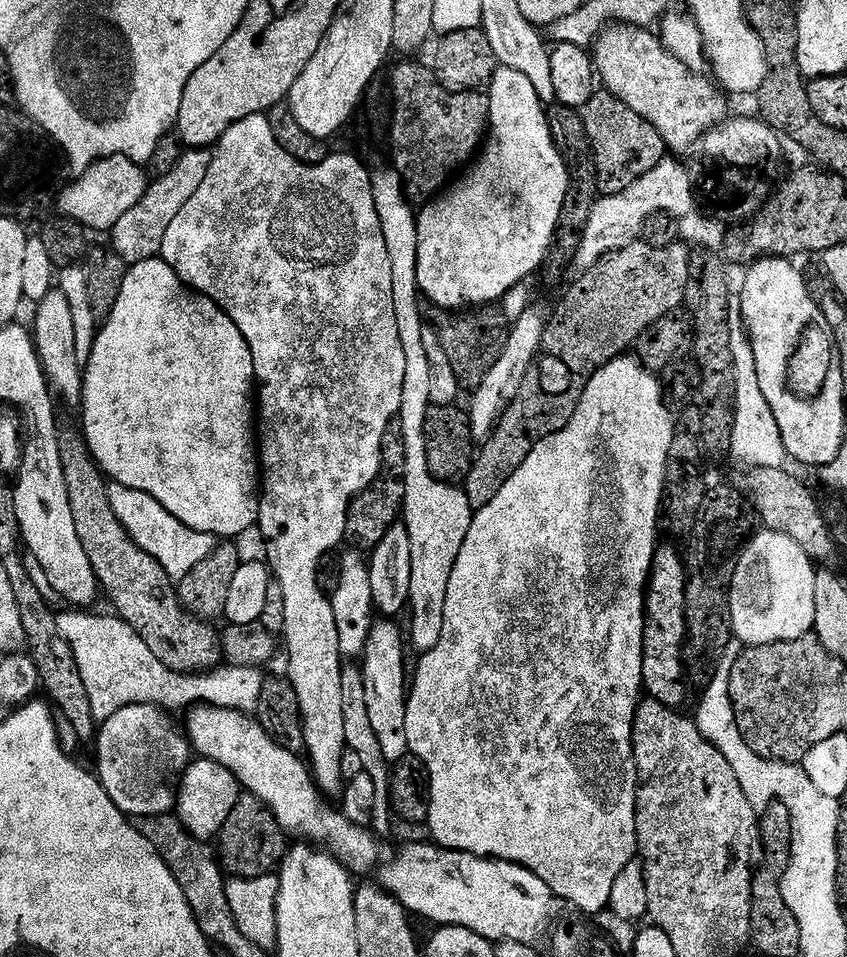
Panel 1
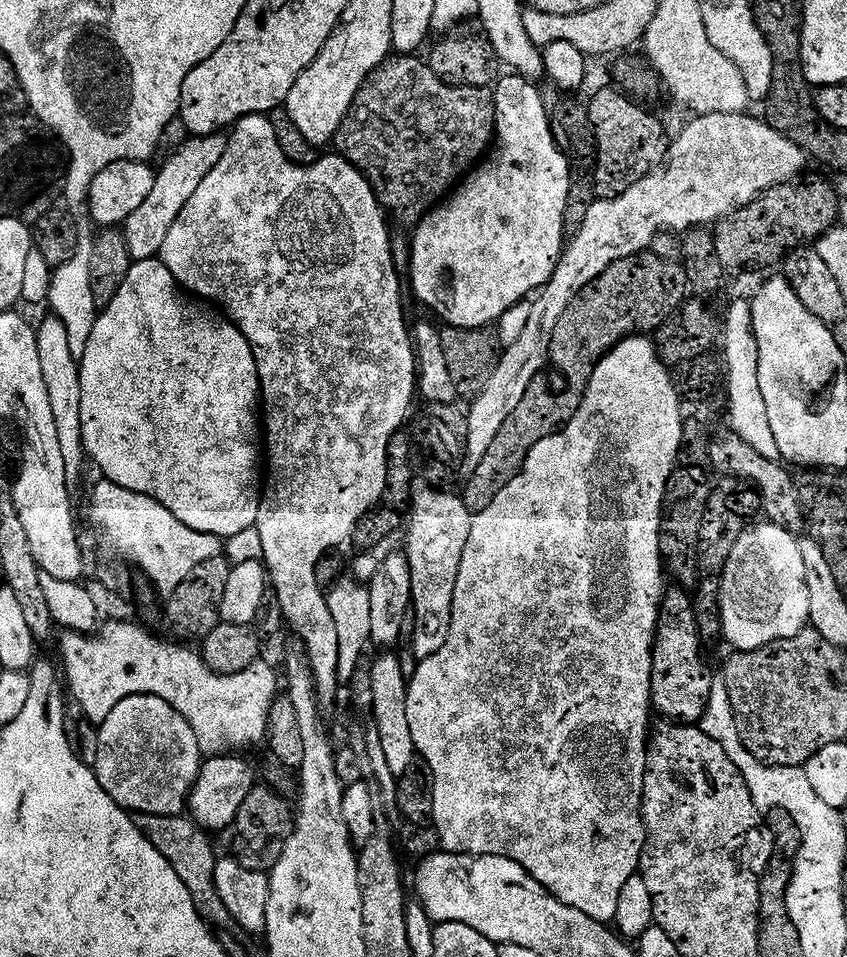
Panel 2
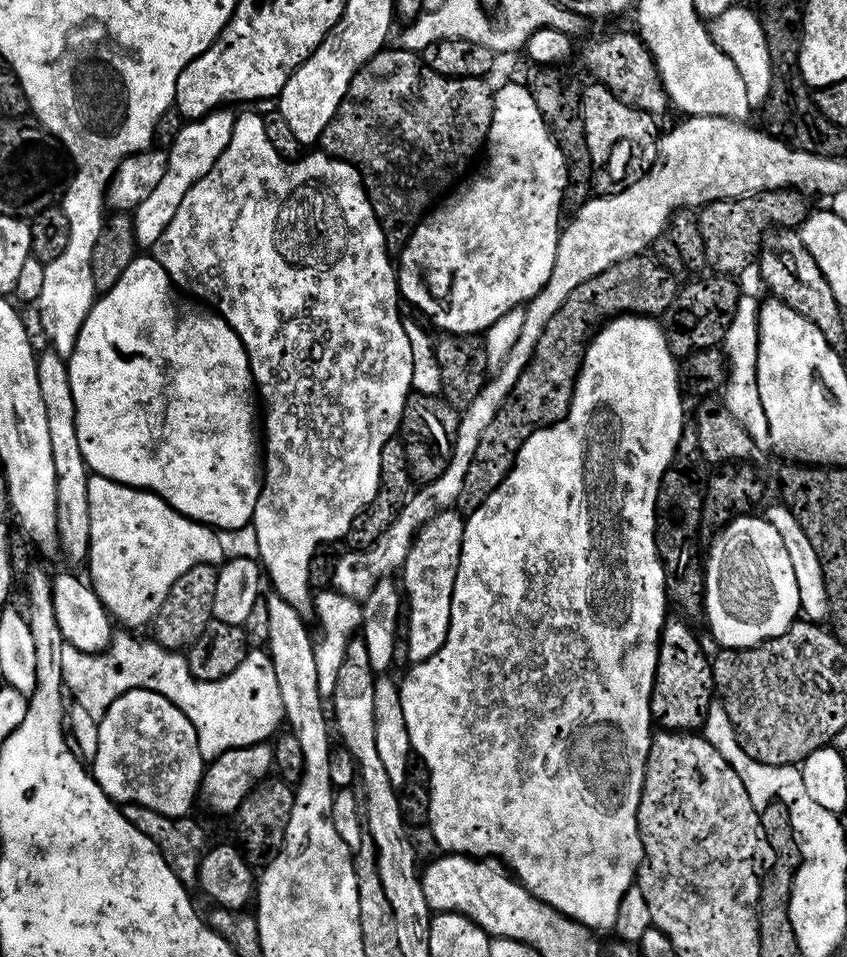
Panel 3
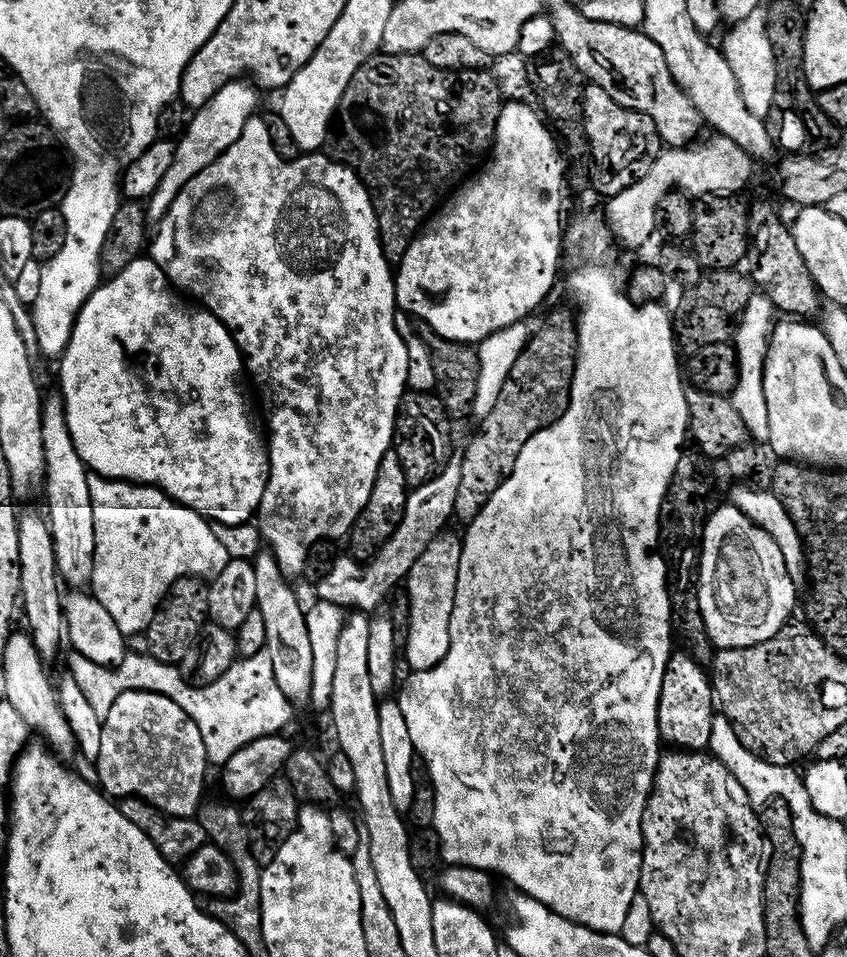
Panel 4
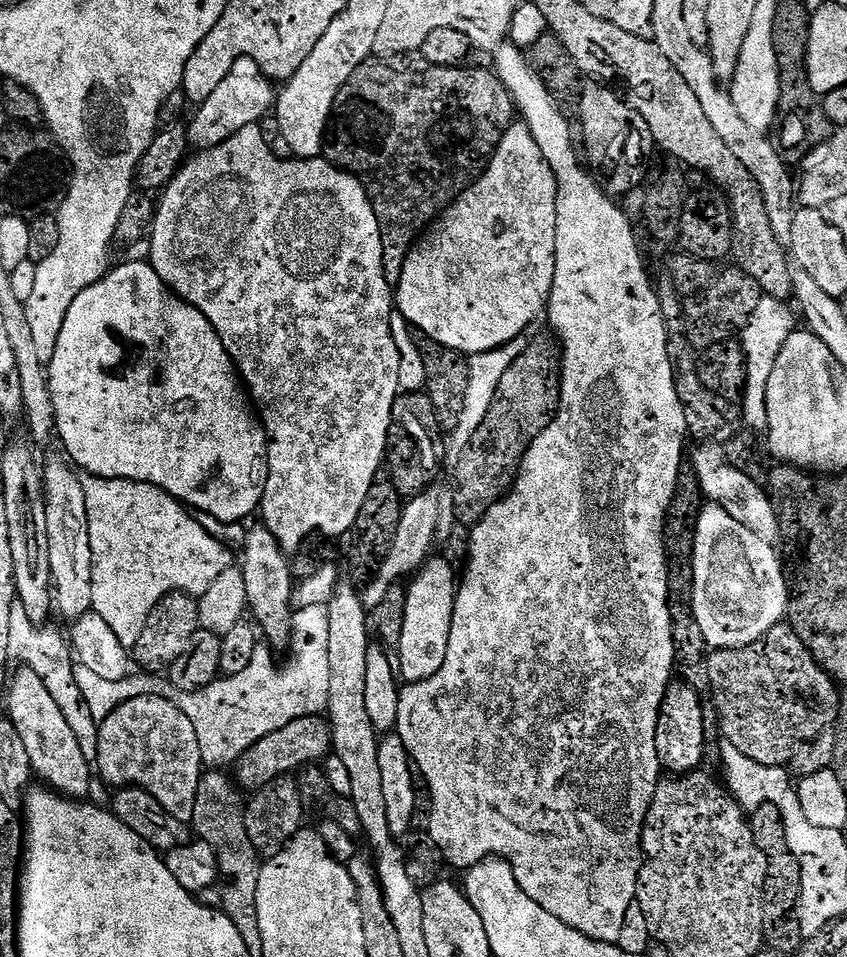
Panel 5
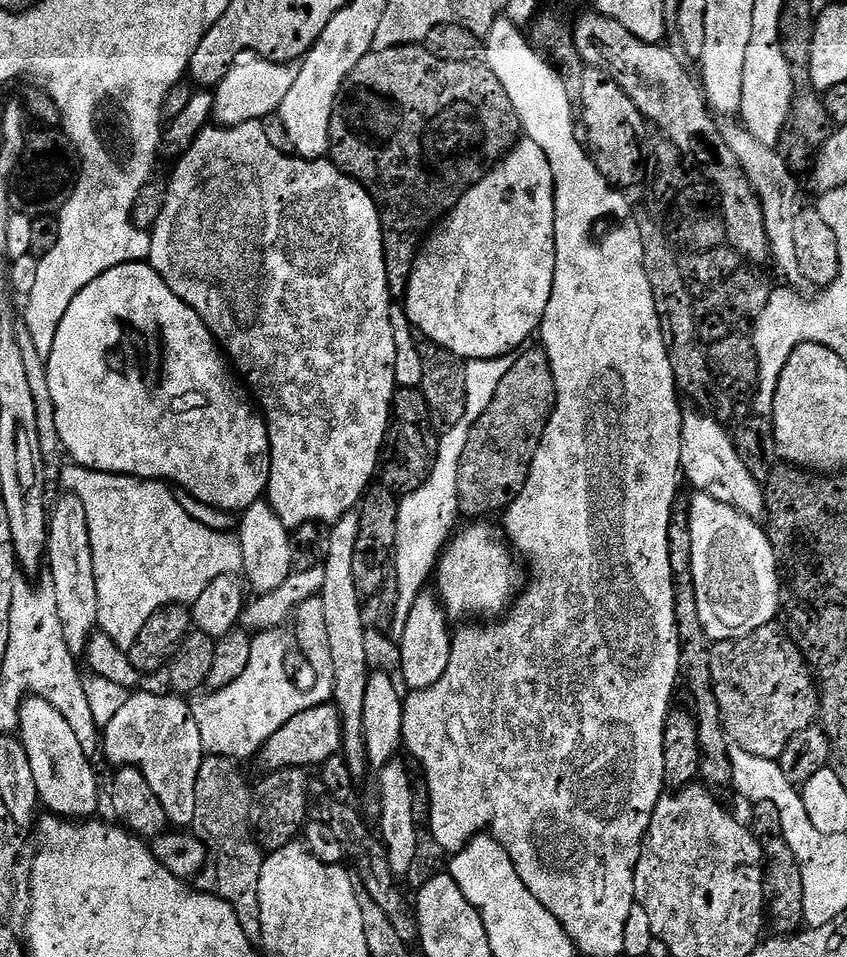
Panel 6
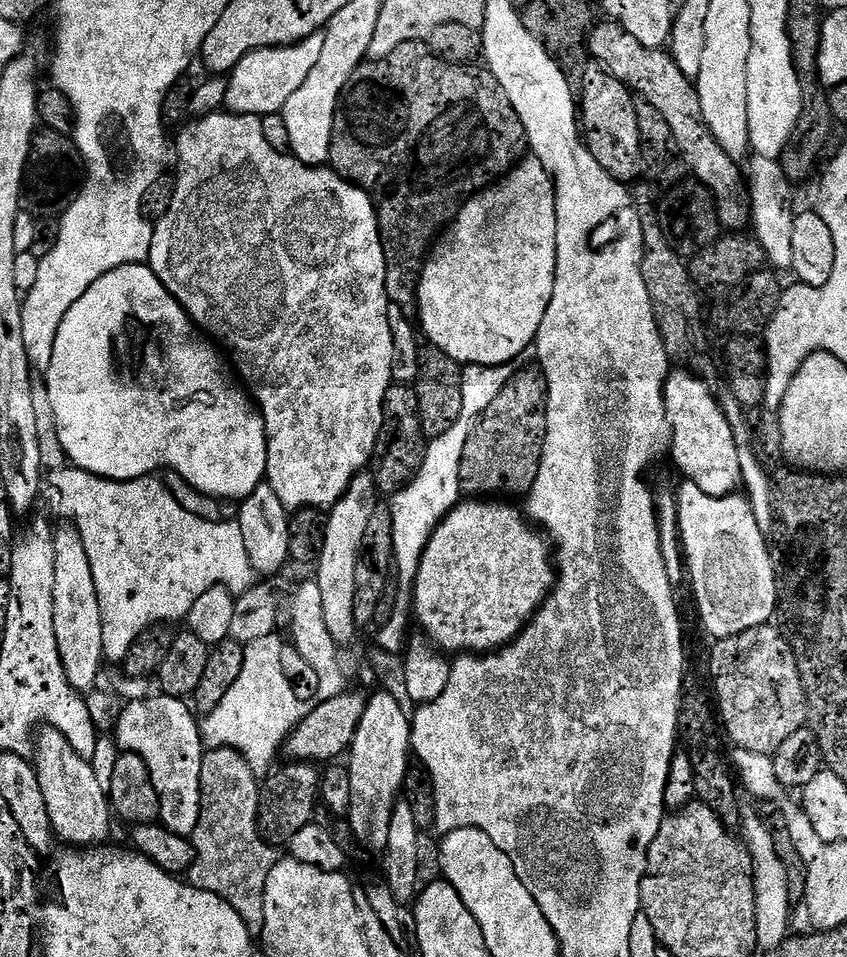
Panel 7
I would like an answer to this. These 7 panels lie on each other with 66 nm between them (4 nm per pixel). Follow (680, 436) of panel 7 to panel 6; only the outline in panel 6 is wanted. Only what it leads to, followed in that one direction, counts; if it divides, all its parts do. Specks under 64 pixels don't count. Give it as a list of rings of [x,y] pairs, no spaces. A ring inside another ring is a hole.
[[[687,411],[684,415],[682,430],[682,456],[680,466],[688,464],[687,472],[712,472],[716,476],[716,468],[720,468],[720,476],[716,480],[696,480],[691,486],[703,495],[712,496],[718,502],[728,504],[746,516],[755,517],[756,512],[763,513],[764,489],[761,481],[750,474],[736,450],[731,433],[710,416],[698,412]]]

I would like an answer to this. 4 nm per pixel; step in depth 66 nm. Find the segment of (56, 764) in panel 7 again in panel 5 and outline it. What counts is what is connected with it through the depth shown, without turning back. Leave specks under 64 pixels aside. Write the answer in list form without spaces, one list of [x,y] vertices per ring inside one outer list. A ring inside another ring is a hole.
[[[27,666],[21,667],[21,672],[11,677],[8,700],[7,719],[11,720],[22,734],[22,742],[26,745],[26,754],[30,754],[32,771],[40,776],[45,785],[54,792],[59,792],[65,798],[84,798],[92,788],[93,765],[82,754],[82,746],[78,746],[78,738],[74,738],[72,722],[60,709],[60,704],[54,702],[54,694],[46,688],[46,682],[39,674]]]

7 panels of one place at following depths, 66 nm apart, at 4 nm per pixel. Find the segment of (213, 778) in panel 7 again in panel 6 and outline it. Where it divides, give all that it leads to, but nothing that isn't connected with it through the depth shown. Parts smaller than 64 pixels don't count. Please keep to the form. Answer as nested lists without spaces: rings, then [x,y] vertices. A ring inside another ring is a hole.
[[[205,755],[202,766],[198,770],[198,782],[194,786],[194,798],[196,805],[194,806],[194,822],[190,826],[194,835],[203,842],[207,848],[207,856],[205,858],[204,868],[201,869],[199,875],[194,880],[195,887],[201,892],[205,892],[207,896],[218,898],[222,902],[226,902],[234,910],[234,914],[238,918],[238,922],[242,926],[242,930],[246,934],[246,938],[250,941],[259,941],[260,931],[262,930],[262,922],[260,921],[260,907],[258,906],[258,878],[262,878],[262,866],[264,865],[265,853],[259,844],[256,843],[255,836],[252,835],[252,793],[253,789],[248,788],[248,780],[240,773],[241,765],[237,761],[226,758],[225,756]]]

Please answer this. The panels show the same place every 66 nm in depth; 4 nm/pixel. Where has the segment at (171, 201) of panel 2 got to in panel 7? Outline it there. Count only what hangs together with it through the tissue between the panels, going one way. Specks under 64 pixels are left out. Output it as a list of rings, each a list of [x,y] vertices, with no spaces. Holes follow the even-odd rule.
[[[323,31],[315,32],[301,44],[286,48],[259,48],[241,58],[228,76],[224,108],[237,116],[274,116],[283,113],[290,94],[310,78],[310,70],[318,66],[322,54]]]

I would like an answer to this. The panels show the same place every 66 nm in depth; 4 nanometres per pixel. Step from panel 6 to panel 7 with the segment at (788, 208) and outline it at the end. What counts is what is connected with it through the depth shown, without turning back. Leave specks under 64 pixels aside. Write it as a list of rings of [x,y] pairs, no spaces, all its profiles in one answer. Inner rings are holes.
[[[753,155],[746,164],[746,188],[752,191],[750,228],[751,231],[756,231],[753,232],[754,238],[762,246],[767,263],[776,270],[791,269],[794,260],[792,239],[796,216],[794,211],[792,212],[792,184],[788,181],[782,165],[780,160],[771,160],[757,155]]]

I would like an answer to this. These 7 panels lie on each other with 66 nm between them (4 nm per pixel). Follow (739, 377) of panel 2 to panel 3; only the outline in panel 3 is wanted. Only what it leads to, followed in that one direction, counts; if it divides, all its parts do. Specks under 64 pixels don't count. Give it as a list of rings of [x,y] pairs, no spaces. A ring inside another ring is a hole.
[[[748,294],[741,295],[738,302],[738,310],[732,319],[730,330],[726,334],[722,345],[722,351],[729,361],[729,384],[731,395],[725,396],[725,405],[730,414],[750,434],[750,438],[756,443],[757,449],[766,450],[772,448],[770,438],[770,422],[766,422],[766,414],[762,410],[762,398],[758,394],[758,382],[756,381],[756,367],[758,366],[758,354],[760,353],[760,305],[759,299]]]

